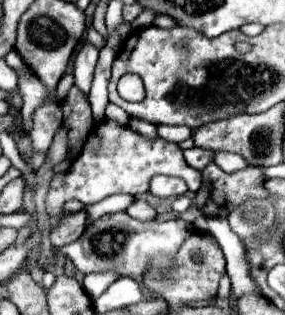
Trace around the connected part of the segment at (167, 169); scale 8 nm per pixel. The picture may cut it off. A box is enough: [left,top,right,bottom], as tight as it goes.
[46,118,200,218]

